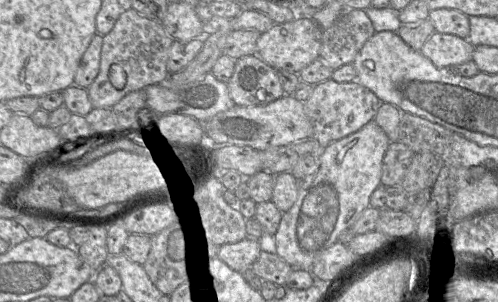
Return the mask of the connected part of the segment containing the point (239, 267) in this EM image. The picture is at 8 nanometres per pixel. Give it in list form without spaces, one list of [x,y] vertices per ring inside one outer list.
[[[249,238],[218,248],[218,259],[231,269],[242,272],[252,267],[261,253],[260,242]]]

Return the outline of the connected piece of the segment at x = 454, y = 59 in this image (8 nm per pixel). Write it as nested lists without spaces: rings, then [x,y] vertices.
[[[435,31],[419,51],[437,67],[454,67],[473,60],[474,49],[467,38]]]

